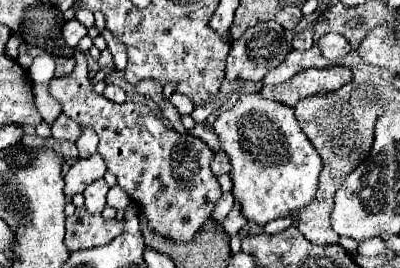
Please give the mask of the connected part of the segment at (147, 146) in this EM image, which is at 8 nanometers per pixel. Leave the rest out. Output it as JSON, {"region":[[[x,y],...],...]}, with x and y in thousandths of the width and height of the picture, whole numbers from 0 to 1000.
{"region":[[[188,179],[188,216],[193,216],[193,239],[178,276],[128,299],[128,321],[123,321],[128,358],[153,381],[158,425],[183,440],[203,470],[228,470],[243,493],[248,507],[243,560],[258,582],[268,634],[293,657],[293,687],[323,724],[323,739],[353,769],[358,813],[373,828],[373,843],[388,866],[418,888],[433,888],[443,903],[478,896],[483,873],[498,858],[498,843],[528,806],[538,754],[553,739],[548,679],[523,627],[533,597],[533,567],[503,515],[488,515],[483,500],[458,507],[443,485],[423,478],[408,455],[408,440],[363,388],[333,388],[333,381],[288,388],[288,381],[273,381],[263,358],[238,351],[218,291],[213,201],[198,179]]]}

